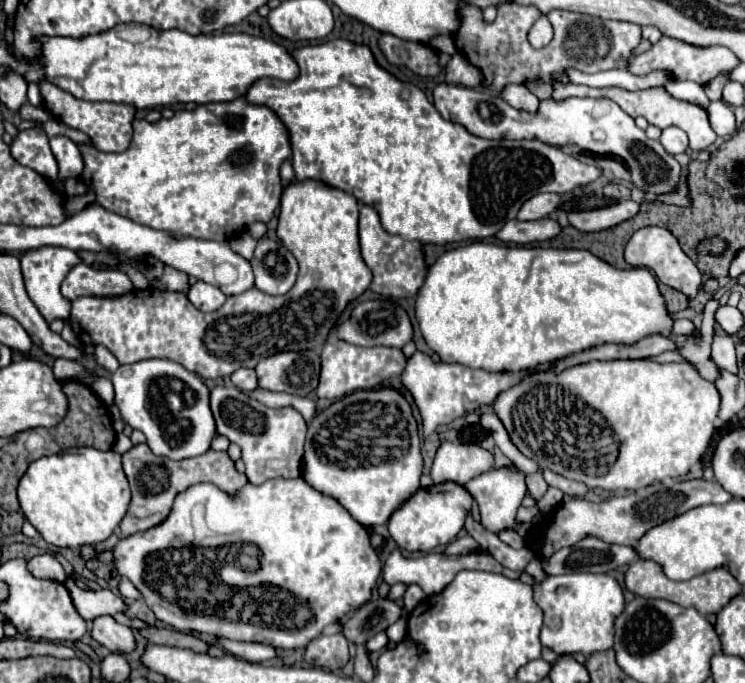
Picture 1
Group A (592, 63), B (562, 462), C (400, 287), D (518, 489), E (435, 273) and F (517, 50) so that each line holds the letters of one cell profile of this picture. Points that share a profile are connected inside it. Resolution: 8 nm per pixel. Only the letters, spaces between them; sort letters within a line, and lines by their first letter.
A F
B
C
D
E

